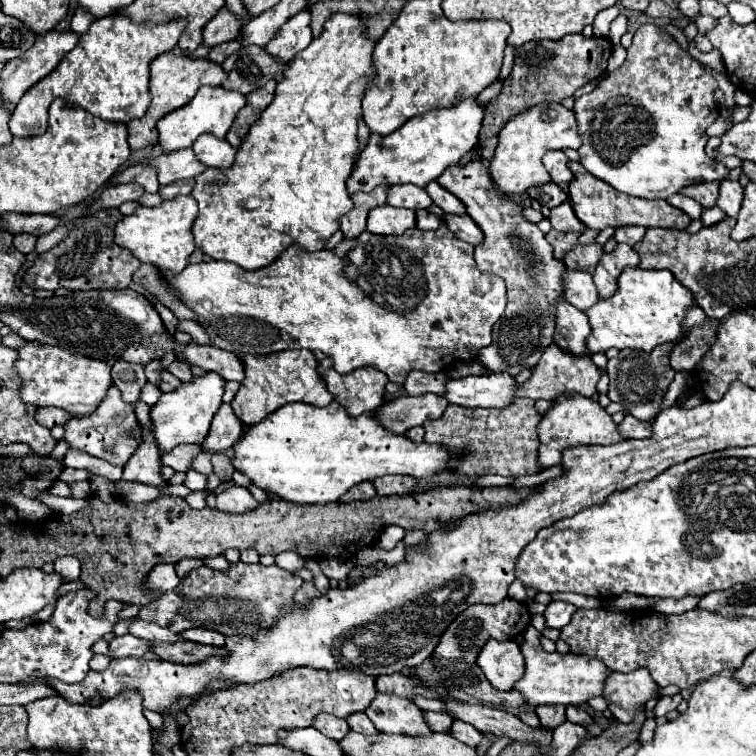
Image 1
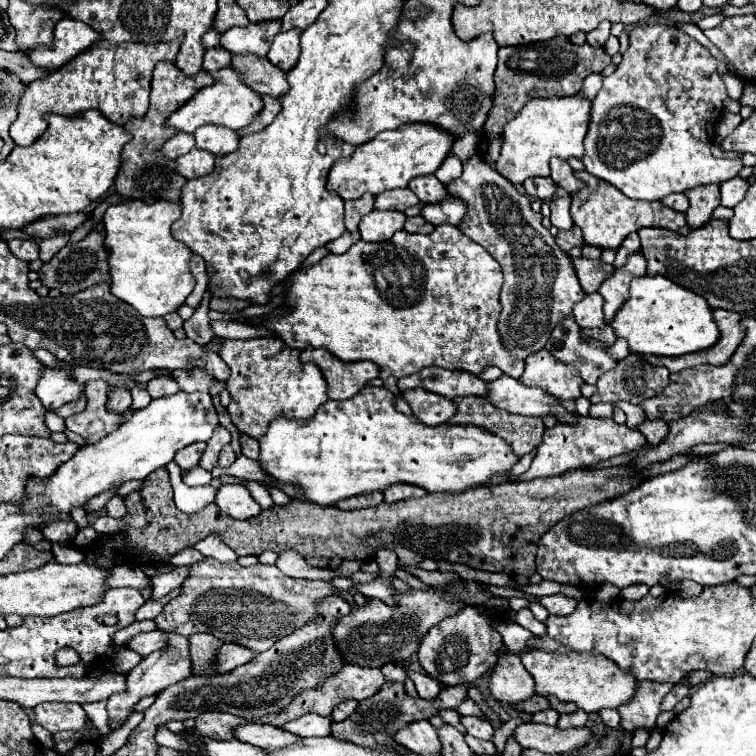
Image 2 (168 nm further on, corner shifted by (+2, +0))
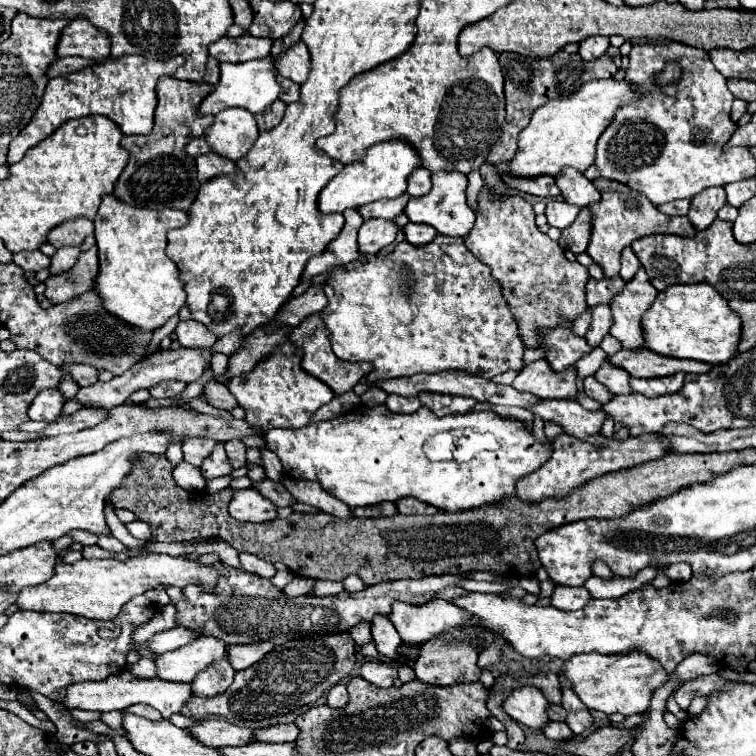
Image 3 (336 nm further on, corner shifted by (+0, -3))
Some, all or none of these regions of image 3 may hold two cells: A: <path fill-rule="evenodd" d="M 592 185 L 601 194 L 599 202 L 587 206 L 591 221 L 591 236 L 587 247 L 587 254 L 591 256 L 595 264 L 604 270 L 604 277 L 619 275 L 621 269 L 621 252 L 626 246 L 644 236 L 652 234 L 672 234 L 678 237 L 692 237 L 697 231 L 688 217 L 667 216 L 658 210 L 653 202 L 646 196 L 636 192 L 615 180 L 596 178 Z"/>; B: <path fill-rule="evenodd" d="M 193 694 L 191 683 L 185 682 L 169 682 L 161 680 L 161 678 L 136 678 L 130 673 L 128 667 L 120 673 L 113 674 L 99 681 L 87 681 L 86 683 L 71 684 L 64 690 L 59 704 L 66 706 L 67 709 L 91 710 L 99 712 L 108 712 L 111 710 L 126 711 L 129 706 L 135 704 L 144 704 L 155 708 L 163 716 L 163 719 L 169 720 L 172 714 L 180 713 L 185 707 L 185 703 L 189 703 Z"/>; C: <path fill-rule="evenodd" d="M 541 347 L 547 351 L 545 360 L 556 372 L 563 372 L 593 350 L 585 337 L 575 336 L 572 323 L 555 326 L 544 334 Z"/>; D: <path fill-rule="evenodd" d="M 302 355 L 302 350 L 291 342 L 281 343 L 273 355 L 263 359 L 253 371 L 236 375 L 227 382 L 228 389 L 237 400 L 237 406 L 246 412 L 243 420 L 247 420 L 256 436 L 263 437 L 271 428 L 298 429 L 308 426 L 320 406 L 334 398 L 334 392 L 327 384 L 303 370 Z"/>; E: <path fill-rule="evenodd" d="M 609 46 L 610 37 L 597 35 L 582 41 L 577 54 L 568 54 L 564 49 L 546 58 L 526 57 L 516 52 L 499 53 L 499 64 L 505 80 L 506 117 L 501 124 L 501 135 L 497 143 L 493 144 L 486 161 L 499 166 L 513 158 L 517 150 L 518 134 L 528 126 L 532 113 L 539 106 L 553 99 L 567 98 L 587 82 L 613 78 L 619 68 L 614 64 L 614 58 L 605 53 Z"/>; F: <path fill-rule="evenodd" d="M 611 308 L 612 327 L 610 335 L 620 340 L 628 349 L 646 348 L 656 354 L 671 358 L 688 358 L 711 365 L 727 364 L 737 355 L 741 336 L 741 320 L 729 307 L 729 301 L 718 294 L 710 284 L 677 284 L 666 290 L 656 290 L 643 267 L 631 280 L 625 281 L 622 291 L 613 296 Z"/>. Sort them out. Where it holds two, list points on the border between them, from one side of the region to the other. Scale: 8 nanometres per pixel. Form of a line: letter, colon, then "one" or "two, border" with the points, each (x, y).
A: one
B: one
C: one
D: one
E: two, border (577, 52), (586, 60), (596, 58), (604, 53)
F: two, border (659, 291), (640, 319), (643, 347)

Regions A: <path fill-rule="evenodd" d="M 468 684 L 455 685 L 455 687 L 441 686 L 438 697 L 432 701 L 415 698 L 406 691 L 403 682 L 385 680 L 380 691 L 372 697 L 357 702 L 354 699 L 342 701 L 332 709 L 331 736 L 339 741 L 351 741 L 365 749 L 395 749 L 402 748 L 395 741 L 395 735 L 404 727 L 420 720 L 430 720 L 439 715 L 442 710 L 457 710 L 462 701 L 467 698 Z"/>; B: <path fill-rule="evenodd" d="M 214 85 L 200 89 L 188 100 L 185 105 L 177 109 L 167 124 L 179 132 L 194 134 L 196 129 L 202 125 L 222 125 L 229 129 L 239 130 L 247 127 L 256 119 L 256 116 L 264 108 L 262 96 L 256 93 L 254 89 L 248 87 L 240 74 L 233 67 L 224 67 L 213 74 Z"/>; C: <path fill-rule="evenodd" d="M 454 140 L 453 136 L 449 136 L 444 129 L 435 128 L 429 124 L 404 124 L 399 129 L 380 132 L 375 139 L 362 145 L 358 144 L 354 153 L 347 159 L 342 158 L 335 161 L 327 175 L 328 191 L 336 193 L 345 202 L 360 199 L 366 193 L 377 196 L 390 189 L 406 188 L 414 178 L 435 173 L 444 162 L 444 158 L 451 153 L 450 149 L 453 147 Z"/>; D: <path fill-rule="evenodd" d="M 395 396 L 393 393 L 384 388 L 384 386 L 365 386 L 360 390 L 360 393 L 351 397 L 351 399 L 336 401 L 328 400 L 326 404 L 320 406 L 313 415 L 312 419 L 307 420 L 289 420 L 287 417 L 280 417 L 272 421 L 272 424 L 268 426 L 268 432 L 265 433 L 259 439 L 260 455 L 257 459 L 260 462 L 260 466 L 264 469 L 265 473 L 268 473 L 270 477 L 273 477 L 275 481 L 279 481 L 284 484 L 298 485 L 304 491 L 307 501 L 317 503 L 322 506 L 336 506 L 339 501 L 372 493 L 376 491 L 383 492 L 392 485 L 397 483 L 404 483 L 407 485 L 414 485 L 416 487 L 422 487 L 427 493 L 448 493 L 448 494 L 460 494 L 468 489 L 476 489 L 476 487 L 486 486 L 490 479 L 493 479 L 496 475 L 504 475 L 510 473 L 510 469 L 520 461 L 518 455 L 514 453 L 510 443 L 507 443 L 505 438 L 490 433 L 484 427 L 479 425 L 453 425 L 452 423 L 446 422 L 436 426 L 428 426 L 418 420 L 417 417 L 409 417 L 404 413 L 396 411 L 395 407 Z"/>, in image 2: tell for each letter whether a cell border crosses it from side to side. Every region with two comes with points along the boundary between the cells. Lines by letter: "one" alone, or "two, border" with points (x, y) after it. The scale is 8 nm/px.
A: two, border (357, 702), (354, 710), (349, 715), (342, 720), (333, 721)
B: one
C: one
D: one

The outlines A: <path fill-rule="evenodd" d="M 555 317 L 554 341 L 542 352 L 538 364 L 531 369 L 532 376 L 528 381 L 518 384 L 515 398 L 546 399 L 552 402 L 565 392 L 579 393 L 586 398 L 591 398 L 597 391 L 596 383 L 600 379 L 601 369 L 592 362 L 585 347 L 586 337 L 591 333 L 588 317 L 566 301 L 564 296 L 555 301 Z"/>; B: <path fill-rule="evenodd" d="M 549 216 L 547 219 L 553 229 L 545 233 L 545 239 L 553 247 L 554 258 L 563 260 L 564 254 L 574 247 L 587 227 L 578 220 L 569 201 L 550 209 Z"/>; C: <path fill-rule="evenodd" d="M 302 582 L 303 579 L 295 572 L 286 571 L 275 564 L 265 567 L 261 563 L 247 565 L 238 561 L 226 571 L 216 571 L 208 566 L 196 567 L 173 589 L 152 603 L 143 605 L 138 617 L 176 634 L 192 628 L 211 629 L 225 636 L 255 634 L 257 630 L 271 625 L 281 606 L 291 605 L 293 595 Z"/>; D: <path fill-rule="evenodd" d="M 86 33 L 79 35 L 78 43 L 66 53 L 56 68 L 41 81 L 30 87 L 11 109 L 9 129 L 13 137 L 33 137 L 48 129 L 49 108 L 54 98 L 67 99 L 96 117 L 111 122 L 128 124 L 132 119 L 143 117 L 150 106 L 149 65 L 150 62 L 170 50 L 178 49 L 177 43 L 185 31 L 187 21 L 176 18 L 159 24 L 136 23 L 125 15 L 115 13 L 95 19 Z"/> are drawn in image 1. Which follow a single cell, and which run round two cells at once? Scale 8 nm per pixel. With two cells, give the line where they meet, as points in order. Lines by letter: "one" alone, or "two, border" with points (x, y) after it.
A: two, border (552, 342), (575, 354), (587, 353)
B: two, border (553, 229), (555, 228), (562, 232), (577, 231), (580, 234)
C: one
D: one

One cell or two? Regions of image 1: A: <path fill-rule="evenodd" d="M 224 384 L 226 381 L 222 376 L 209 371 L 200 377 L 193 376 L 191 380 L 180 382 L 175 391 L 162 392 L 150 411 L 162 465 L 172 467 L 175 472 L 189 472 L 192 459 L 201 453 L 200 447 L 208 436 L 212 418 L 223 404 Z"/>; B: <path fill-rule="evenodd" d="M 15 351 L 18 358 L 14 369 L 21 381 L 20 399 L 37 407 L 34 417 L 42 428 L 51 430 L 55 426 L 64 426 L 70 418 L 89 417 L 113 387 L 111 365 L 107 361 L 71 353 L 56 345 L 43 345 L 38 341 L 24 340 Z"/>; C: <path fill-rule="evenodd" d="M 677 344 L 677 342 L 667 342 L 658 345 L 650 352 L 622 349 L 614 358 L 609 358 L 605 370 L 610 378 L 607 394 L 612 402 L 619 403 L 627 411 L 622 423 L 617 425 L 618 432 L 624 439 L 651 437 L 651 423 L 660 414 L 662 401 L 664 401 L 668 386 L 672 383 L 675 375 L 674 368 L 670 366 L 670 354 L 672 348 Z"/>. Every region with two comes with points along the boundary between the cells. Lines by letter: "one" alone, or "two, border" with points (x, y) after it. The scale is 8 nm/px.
A: two, border (200, 445), (197, 443), (181, 443), (161, 454)
B: two, border (37, 408), (40, 406), (57, 406), (63, 408), (71, 417)
C: two, border (627, 414), (632, 415), (643, 423), (650, 424)

